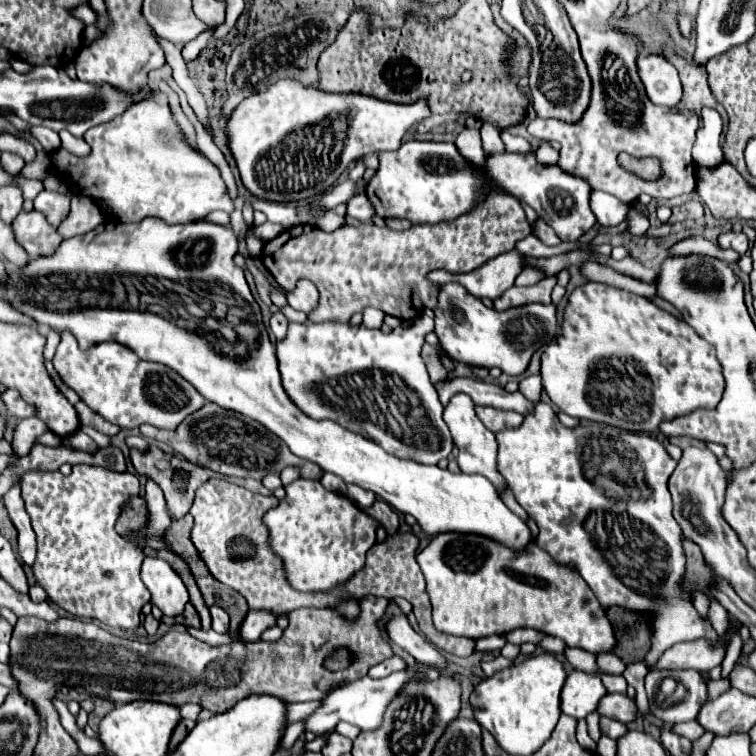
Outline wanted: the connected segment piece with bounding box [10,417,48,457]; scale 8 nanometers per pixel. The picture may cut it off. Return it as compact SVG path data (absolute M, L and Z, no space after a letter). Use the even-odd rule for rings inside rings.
M28 417L28 419L18 421L16 429L14 429L12 443L10 443L14 455L18 455L18 457L28 455L30 449L32 449L32 445L34 445L34 439L38 435L42 435L44 431L48 431L48 427L38 417Z

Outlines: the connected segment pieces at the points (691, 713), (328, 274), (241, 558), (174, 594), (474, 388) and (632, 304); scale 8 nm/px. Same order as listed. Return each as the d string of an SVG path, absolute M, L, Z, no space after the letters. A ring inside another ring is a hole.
M656 669L656 671L648 671L646 675L646 693L648 693L648 703L650 703L650 713L672 725L672 723L682 723L682 721L692 721L696 719L700 707L708 701L708 691L706 691L706 679L702 673L698 671L662 671L662 669ZM664 681L676 681L676 687L674 691L662 691L662 683Z
M490 193L480 203L480 209L476 209L476 213L468 213L468 217L462 217L460 221L412 225L406 231L394 231L388 227L344 225L334 233L324 233L312 225L294 225L264 245L262 263L266 265L266 269L270 269L270 273L286 291L292 291L300 279L308 279L318 287L320 303L308 315L312 323L324 323L324 321L348 323L354 313L362 313L366 307L376 307L386 315L394 315L402 321L408 321L418 317L422 307L436 309L438 305L438 293L442 287L428 279L428 273L432 269L472 271L484 261L514 249L516 243L528 235L530 235L530 225L526 221L526 213L520 201L512 199L512 195L506 193Z
M208 479L198 491L190 507L194 527L190 533L192 543L208 571L220 583L236 589L250 605L250 609L268 609L278 615L286 615L298 607L326 607L328 597L316 597L316 593L292 593L284 585L284 573L280 573L280 561L272 557L268 549L268 529L260 517L268 507L276 507L274 495L256 495L244 487L222 479Z
M146 557L140 577L152 593L152 603L168 617L176 617L188 603L188 591L178 573L158 557Z
M454 377L452 381L444 381L444 385L436 385L436 389L444 407L448 405L452 395L462 391L468 393L476 405L490 405L502 411L516 411L520 415L530 415L534 411L534 405L520 391L508 393L504 387L490 381Z
M588 281L572 291L564 309L562 333L542 355L542 385L550 401L566 415L618 429L652 433L662 421L688 415L696 409L714 409L722 399L726 383L714 347L686 321L662 311L646 297Z

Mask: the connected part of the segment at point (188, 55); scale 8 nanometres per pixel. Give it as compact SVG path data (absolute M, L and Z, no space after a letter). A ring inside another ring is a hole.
M206 29L206 31L202 31L196 39L188 41L188 43L184 45L184 49L182 49L182 57L184 57L184 61L192 61L192 59L196 59L196 55L210 43L212 35L214 35L214 29Z

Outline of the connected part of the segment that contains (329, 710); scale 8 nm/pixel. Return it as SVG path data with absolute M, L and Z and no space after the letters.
M400 671L400 673L392 673L392 675L386 677L386 679L362 677L360 681L352 681L352 683L340 685L340 687L332 689L332 693L328 693L328 695L320 701L320 707L318 707L310 717L304 719L304 727L306 727L306 731L310 731L310 733L314 733L314 735L326 735L326 733L336 731L336 725L338 725L340 721L354 723L354 725L358 725L362 731L378 729L388 701L396 695L396 689L400 689L400 685L402 685L404 681L408 681L408 679L412 679L412 677L418 677L418 675L410 675L410 673L406 673L406 671Z

